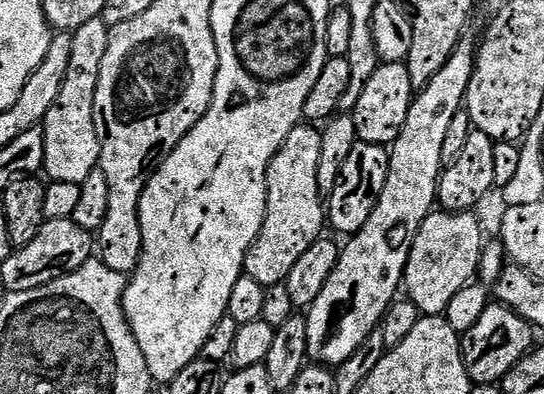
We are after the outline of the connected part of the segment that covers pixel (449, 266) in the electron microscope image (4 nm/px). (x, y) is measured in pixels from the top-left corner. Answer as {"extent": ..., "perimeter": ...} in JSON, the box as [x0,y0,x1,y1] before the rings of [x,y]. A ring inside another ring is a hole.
{"extent":[404,210,484,316],"perimeter":[[[434,210],[420,226],[408,254],[404,292],[422,316],[441,316],[462,287],[477,277],[484,235],[473,211]]]}

